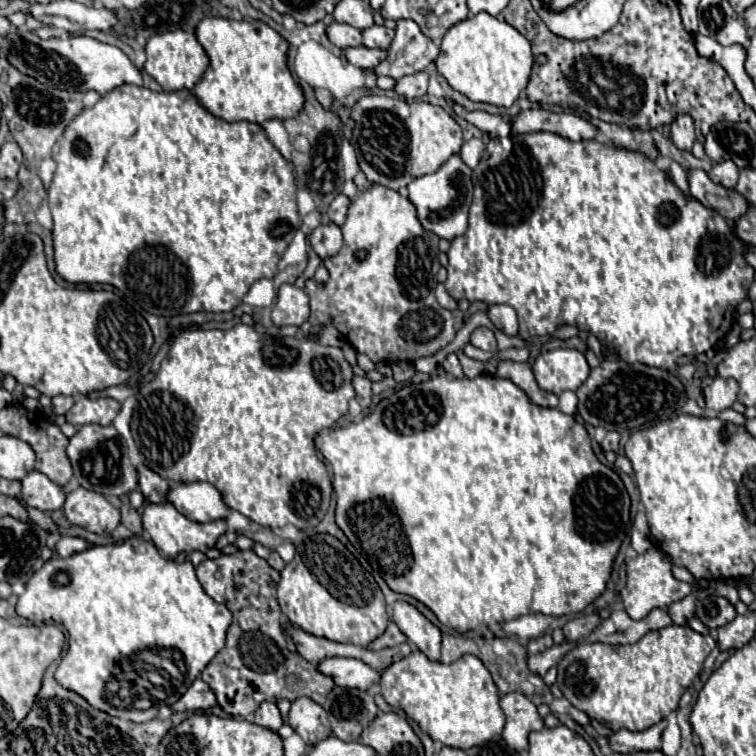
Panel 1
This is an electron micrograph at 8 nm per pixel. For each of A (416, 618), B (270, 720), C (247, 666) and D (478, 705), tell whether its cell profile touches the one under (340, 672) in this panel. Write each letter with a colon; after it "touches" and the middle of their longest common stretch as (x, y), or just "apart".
A: apart
B: apart
C: touches (327, 675)
D: touches (380, 678)

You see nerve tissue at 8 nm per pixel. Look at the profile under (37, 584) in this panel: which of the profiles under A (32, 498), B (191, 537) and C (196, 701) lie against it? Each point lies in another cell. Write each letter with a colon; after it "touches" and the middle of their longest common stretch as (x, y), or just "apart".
A: apart
B: touches (159, 550)
C: touches (183, 693)

